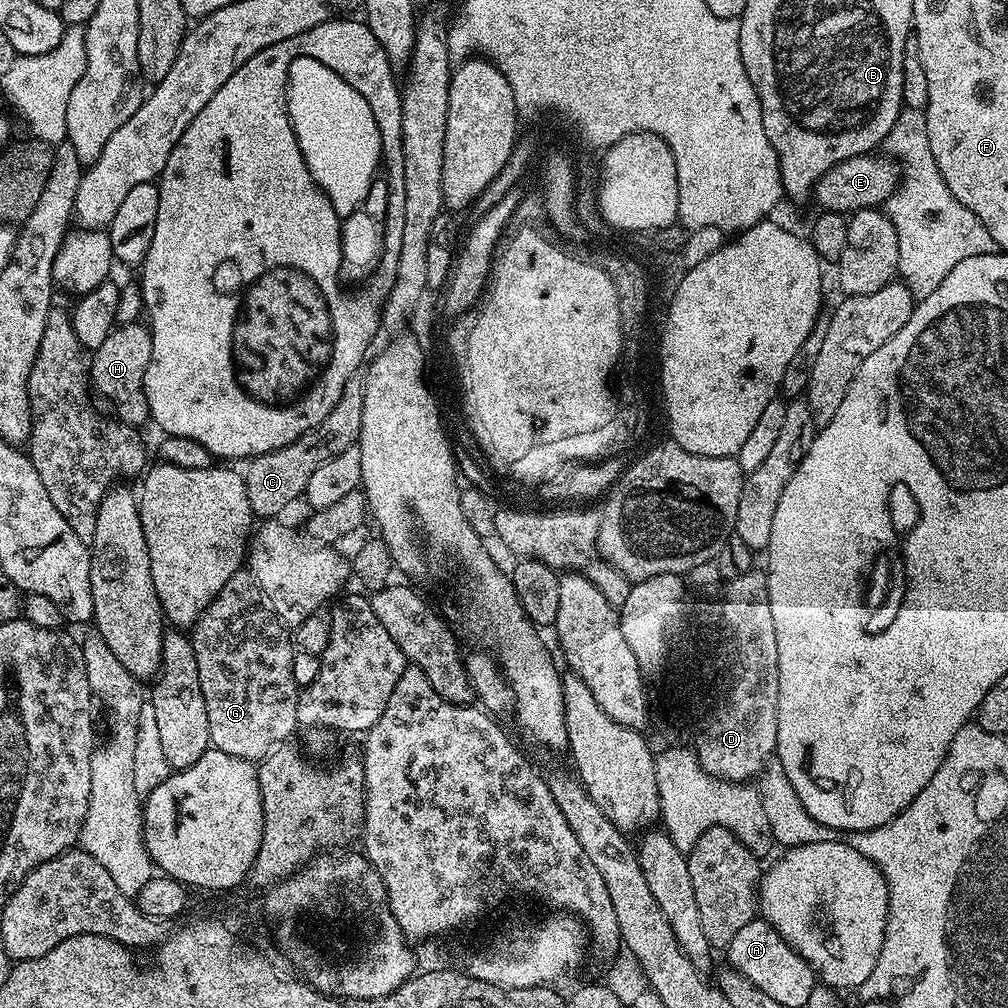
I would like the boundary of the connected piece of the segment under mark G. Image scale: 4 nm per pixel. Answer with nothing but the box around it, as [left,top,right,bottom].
[191,570,298,762]

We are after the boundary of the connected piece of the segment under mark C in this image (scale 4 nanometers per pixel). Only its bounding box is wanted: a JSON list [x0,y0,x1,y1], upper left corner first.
[242,378,364,518]

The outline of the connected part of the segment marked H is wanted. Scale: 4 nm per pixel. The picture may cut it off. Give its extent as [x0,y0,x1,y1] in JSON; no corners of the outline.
[90,323,152,424]

